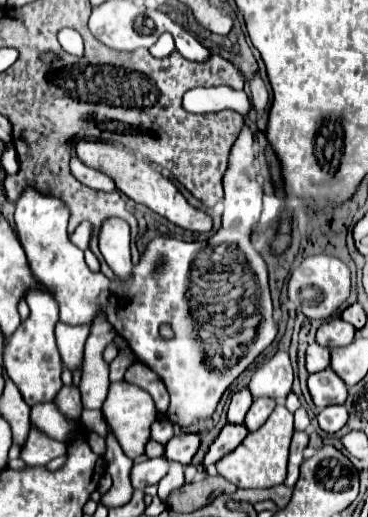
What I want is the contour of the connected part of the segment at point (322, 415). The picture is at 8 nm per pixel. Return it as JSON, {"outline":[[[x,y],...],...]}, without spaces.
{"outline":[[[332,405],[332,407],[326,407],[318,413],[320,429],[326,433],[340,431],[346,425],[346,421],[348,421],[348,413],[346,413],[344,405]]]}

